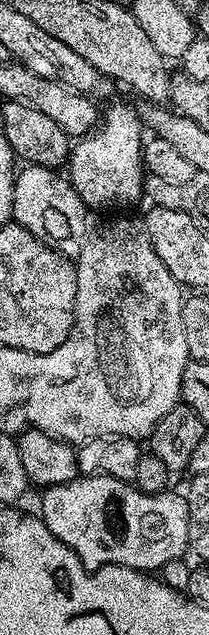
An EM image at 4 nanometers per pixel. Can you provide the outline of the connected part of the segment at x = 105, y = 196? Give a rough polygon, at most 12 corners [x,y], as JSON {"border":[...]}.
{"border":[[114,102],[72,148],[67,175],[85,203],[141,199],[143,124]]}

